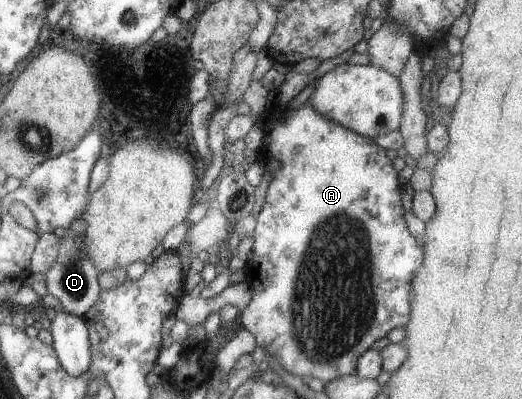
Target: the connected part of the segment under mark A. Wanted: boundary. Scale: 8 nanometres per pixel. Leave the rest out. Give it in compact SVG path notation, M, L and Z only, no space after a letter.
M308 102L298 108L286 103L285 105L272 104L264 109L268 122L262 122L264 128L261 129L262 138L258 147L258 161L272 158L279 162L280 166L270 172L270 181L265 191L263 205L256 215L252 237L254 240L252 256L243 266L245 280L252 290L252 298L239 311L240 324L246 332L254 336L257 346L265 348L272 354L272 358L282 366L284 372L300 376L304 380L318 378L320 382L326 383L344 374L354 373L356 360L362 352L373 346L376 340L380 340L392 328L406 326L409 319L410 300L412 300L410 284L412 284L416 270L423 262L423 252L418 240L406 229L404 218L402 218L404 209L400 203L398 176L392 167L391 160L386 156L386 149L377 146L371 139L340 126L337 122L326 120Z

